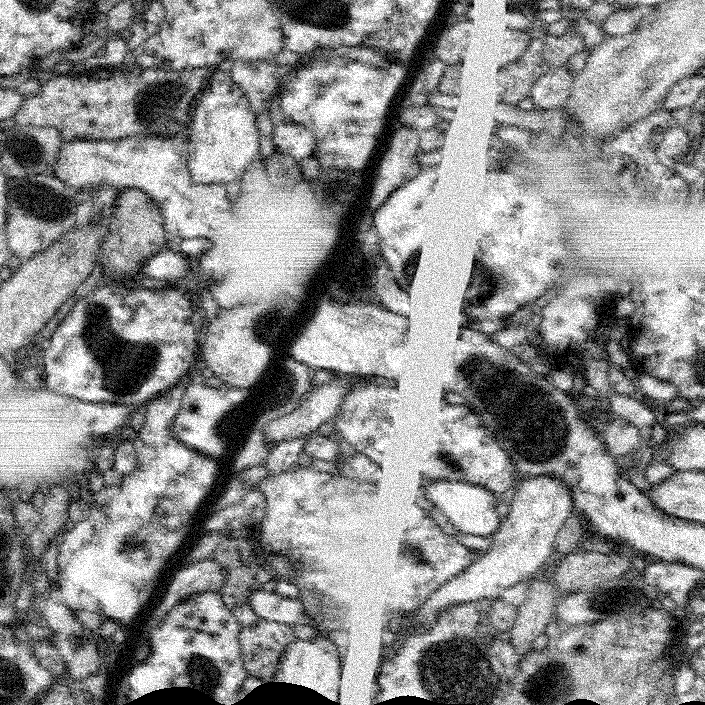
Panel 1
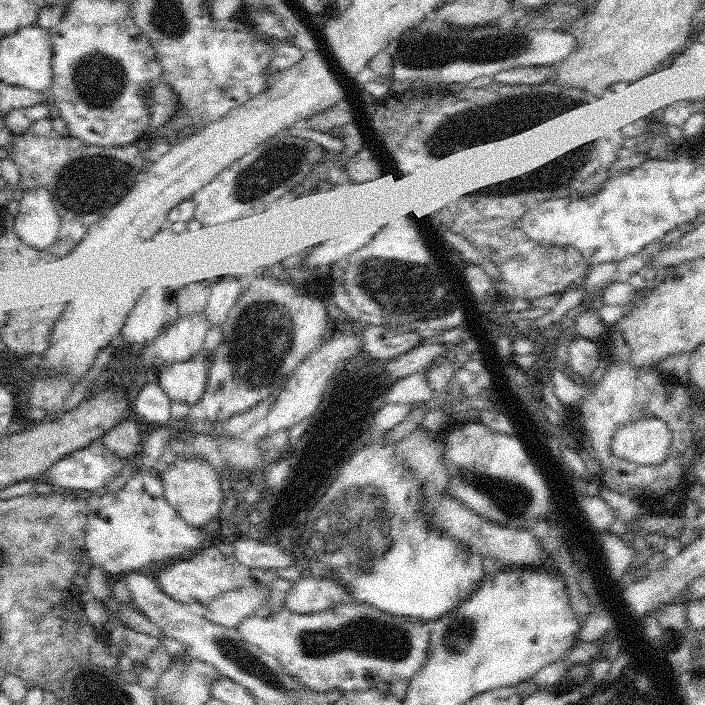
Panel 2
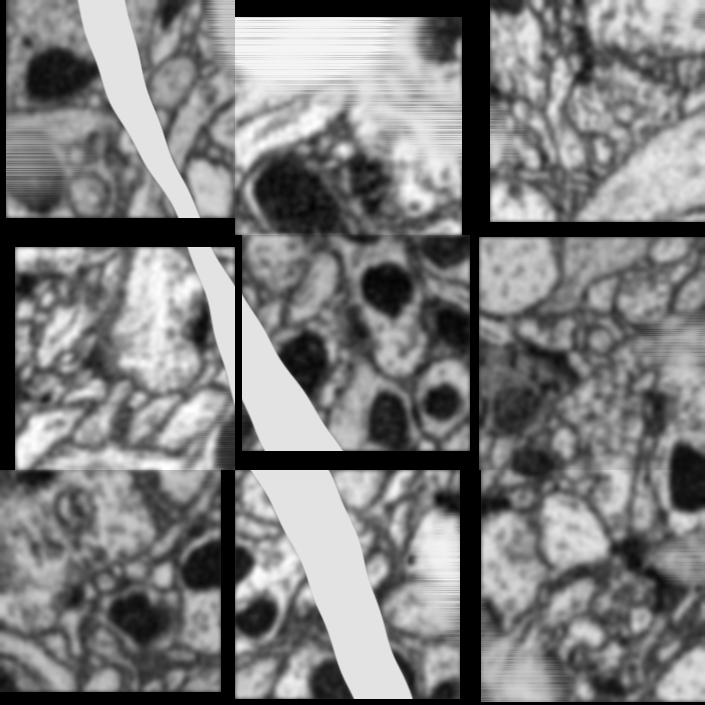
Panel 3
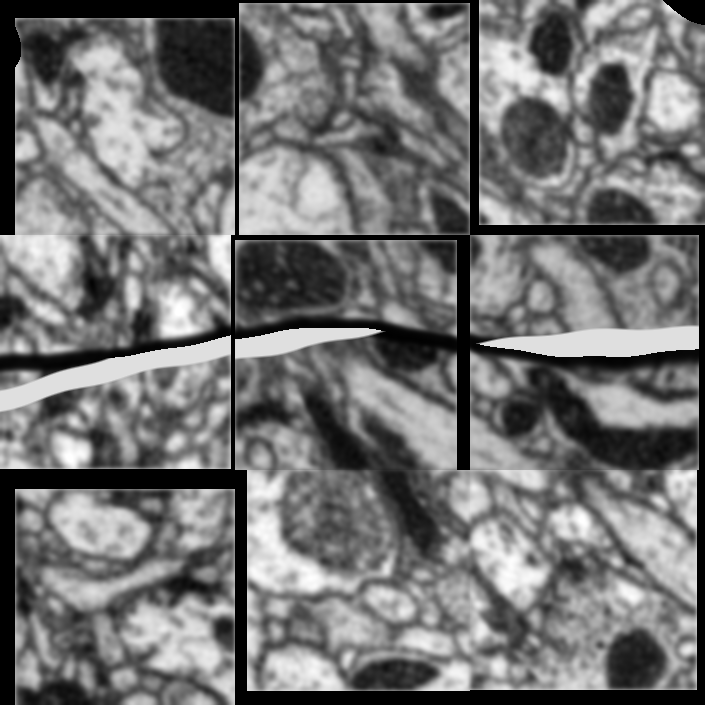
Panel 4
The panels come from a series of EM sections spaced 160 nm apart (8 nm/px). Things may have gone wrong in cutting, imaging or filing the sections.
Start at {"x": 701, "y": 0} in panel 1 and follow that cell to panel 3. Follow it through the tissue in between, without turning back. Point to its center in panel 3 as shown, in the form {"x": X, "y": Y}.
{"x": 682, "y": 168}

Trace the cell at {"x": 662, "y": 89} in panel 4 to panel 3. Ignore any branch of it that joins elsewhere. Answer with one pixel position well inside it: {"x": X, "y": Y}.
{"x": 689, "y": 691}

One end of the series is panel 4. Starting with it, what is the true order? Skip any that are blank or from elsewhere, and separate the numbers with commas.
4, 2, 1, 3

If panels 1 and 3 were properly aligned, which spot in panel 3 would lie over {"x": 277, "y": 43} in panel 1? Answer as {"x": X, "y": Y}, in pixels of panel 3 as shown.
{"x": 642, "y": 498}

